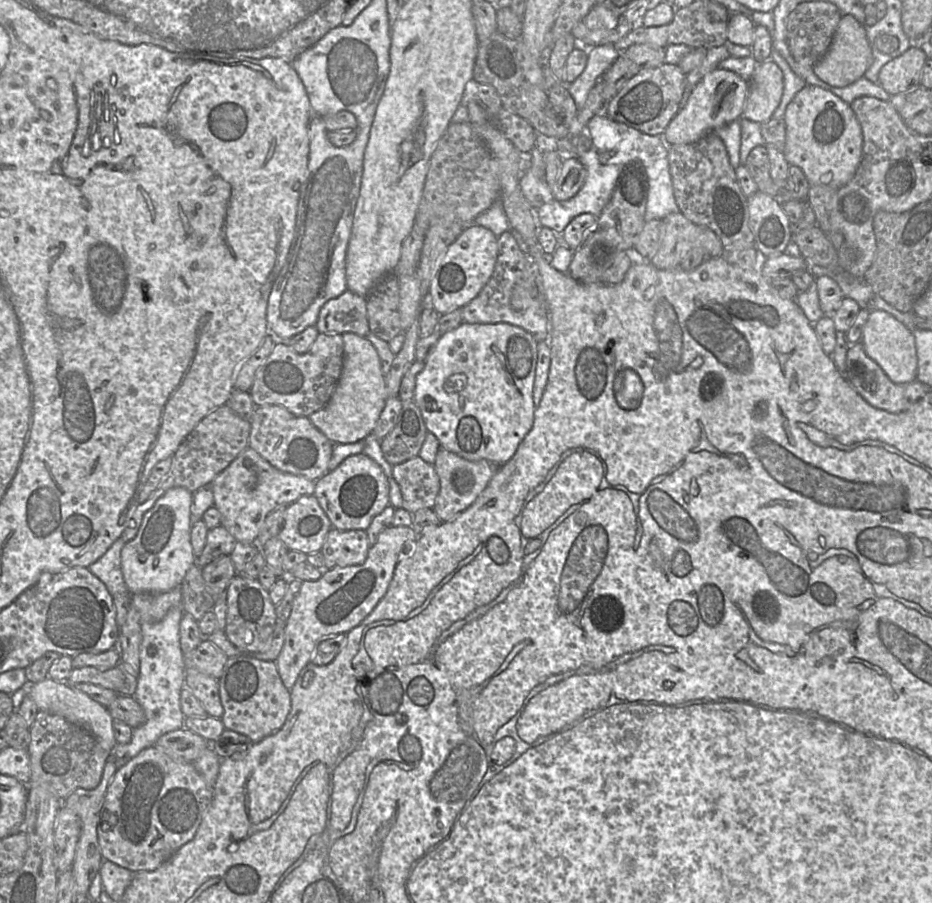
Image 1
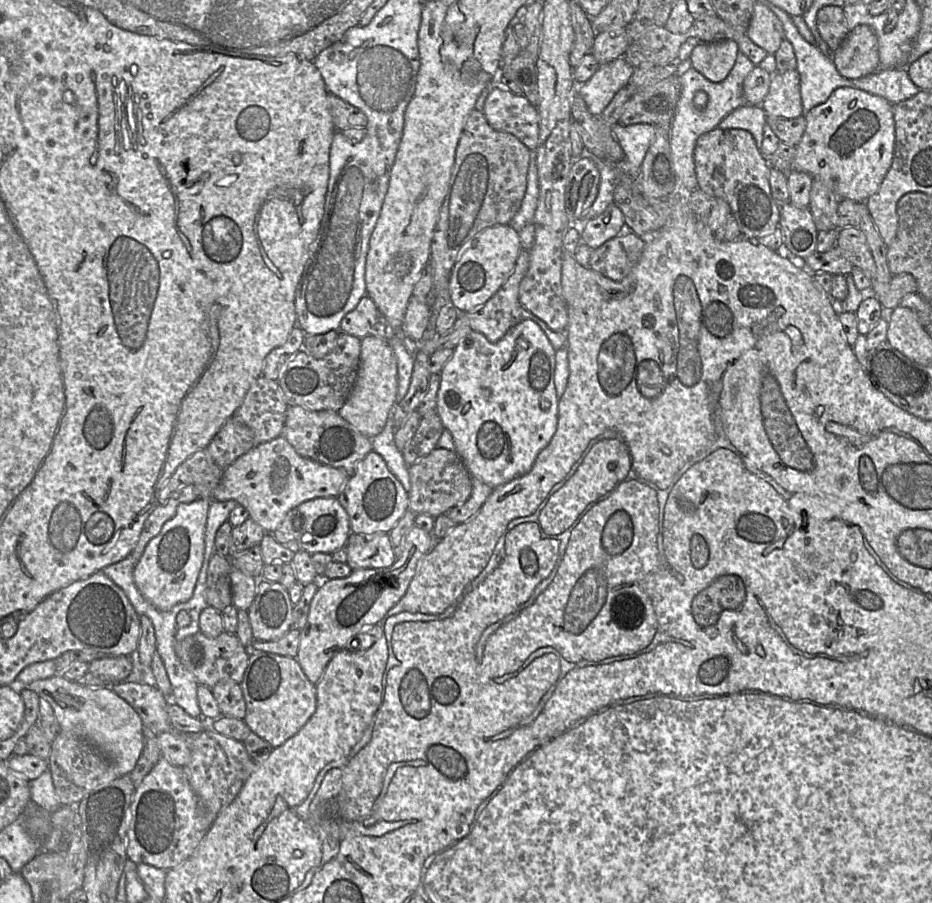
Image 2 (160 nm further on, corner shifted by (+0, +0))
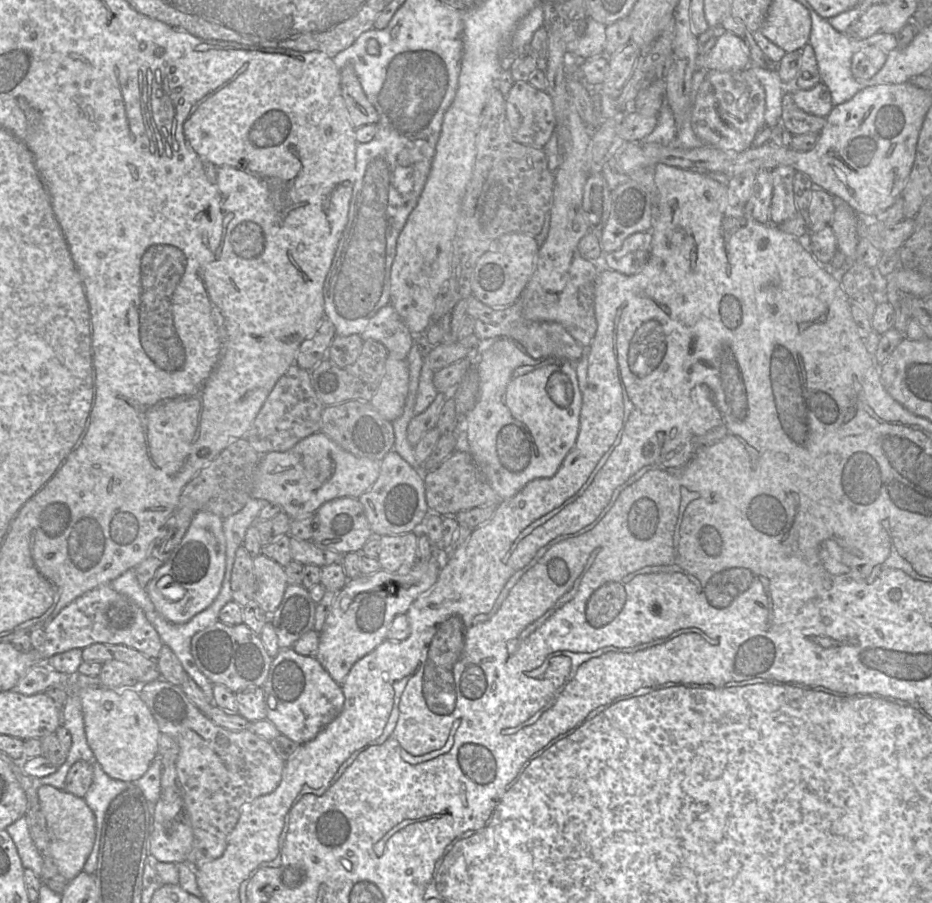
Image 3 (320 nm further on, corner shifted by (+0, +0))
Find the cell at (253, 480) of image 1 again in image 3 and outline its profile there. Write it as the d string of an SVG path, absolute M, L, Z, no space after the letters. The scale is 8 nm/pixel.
M318 432L284 452L262 454L252 489L252 499L279 506L292 520L315 515L324 503L341 497L359 498L375 483L380 461L357 457Z

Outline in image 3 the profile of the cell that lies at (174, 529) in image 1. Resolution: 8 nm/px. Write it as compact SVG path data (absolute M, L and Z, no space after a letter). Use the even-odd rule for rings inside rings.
M200 511L193 516L185 536L167 561L157 569L145 589L156 610L165 619L183 624L212 604L221 590L225 570L226 540L222 519L211 512ZM165 576L170 576L171 581ZM175 586L184 590L183 597L176 601L167 597L171 593L169 589Z

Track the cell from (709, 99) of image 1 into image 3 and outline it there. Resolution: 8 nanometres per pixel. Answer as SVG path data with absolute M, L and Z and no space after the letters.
M808 44L787 53L779 61L775 72L782 82L789 82L788 92L809 90L821 82L814 50Z

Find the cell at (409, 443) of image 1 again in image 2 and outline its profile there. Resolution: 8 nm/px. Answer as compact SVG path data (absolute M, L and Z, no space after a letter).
M437 412L426 413L422 416L413 438L400 450L406 464L408 466L414 464L436 449L444 430L445 428Z

